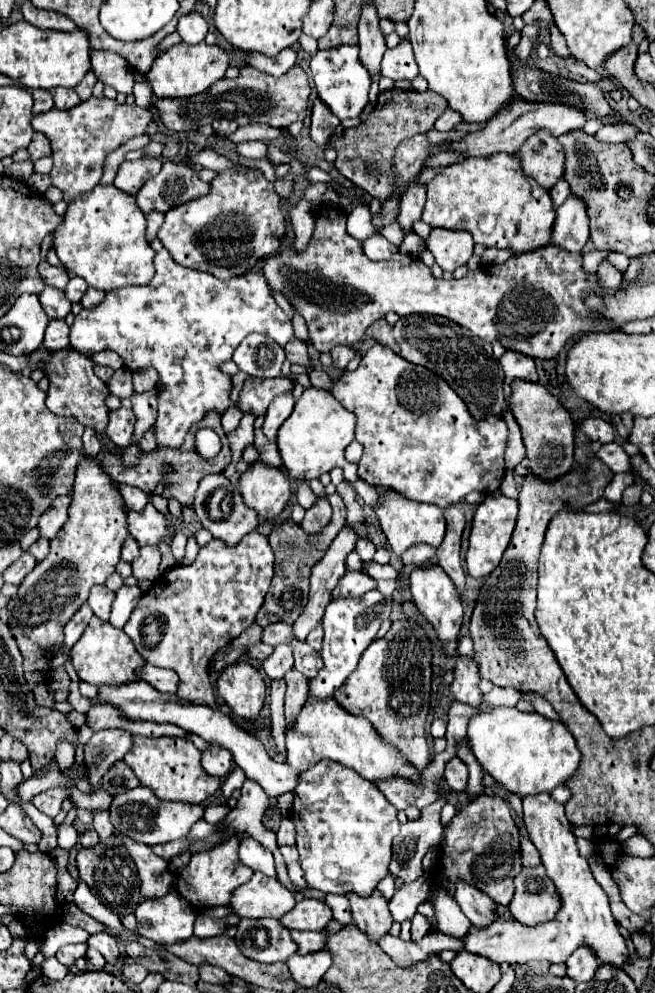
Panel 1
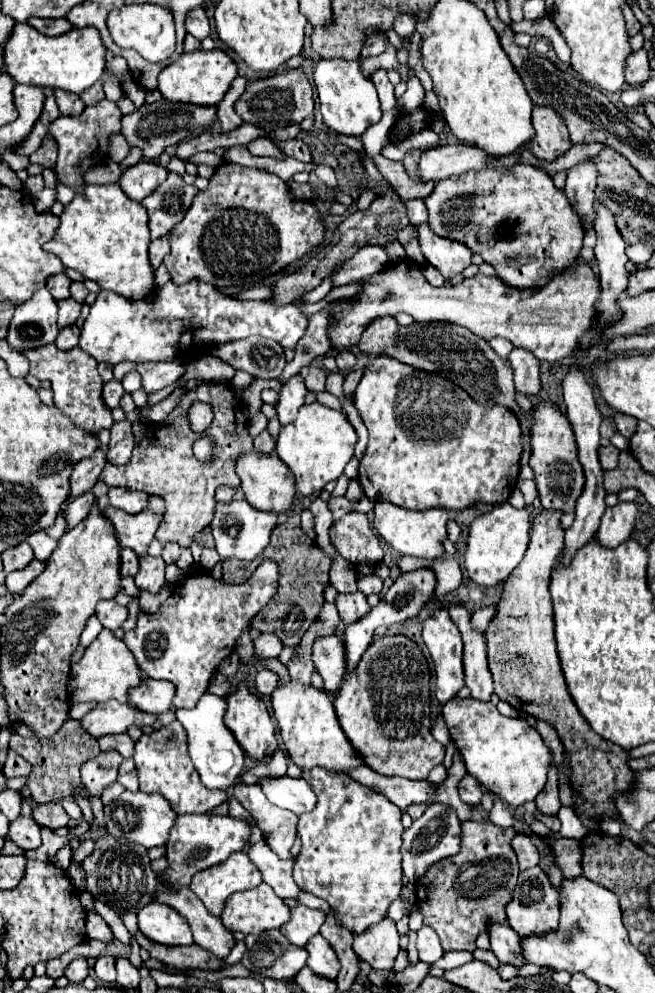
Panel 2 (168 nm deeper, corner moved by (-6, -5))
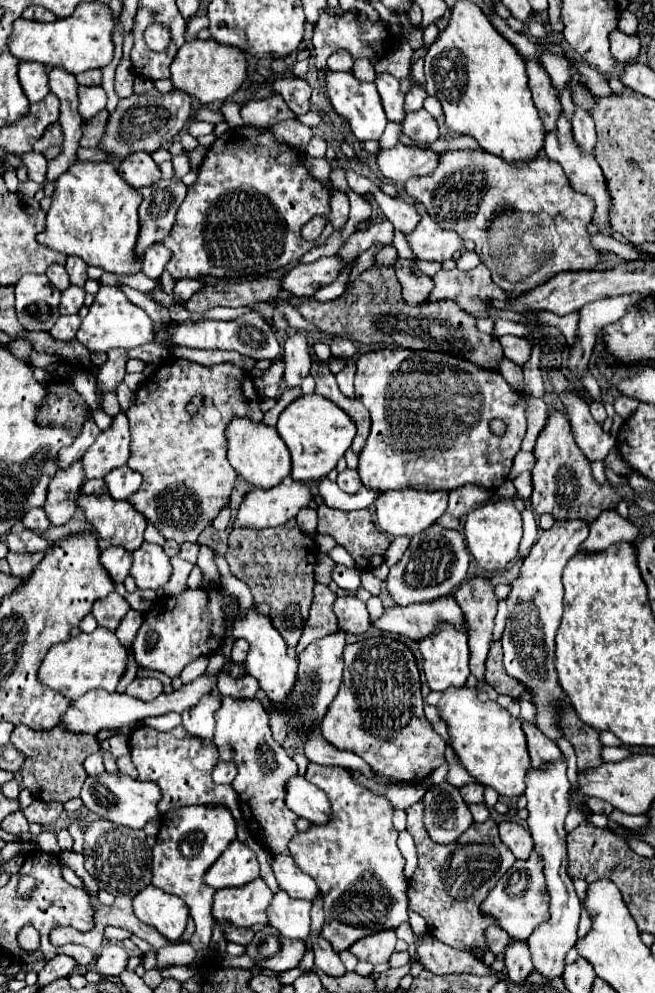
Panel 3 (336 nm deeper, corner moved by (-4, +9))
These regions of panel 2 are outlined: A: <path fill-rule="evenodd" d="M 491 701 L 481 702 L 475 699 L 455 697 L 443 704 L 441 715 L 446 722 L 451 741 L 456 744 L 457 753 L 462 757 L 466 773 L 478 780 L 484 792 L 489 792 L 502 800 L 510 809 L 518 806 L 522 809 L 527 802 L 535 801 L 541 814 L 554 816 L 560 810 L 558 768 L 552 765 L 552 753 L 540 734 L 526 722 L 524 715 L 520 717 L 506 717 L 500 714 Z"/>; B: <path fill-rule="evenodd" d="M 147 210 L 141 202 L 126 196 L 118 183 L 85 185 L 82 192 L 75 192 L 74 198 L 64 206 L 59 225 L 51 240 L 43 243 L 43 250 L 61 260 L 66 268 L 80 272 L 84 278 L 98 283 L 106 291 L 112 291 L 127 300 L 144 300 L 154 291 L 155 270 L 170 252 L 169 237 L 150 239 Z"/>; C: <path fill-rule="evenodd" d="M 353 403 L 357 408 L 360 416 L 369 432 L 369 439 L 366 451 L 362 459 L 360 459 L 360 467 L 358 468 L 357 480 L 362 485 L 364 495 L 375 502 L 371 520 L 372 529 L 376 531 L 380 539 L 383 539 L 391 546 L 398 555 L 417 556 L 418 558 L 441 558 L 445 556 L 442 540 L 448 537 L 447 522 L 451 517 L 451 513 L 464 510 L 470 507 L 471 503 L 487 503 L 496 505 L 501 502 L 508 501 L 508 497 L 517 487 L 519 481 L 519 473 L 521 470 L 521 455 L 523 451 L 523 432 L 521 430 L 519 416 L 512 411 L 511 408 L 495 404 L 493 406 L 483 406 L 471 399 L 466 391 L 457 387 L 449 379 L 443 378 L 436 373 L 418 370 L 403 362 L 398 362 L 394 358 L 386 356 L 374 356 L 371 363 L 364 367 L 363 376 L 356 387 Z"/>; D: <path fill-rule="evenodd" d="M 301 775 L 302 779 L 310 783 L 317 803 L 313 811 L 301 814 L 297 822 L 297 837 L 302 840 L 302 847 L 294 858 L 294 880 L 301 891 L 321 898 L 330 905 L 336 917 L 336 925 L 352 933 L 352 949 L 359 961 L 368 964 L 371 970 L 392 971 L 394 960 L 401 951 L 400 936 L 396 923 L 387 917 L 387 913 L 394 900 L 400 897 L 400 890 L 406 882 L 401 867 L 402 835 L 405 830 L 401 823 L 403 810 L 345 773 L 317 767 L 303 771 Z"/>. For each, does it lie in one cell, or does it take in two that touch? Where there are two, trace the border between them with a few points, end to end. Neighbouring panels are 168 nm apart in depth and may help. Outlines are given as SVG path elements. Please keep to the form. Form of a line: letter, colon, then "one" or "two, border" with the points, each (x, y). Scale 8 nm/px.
A: two, border (551, 764), (547, 771), (546, 781), (542, 789), (535, 796), (535, 800)
B: two, border (151, 240), (148, 245), (148, 258), (154, 270)
C: two, border (375, 503), (379, 500), (384, 500), (410, 509), (443, 507), (451, 512)
D: two, border (386, 917), (384, 916), (375, 924), (370, 925), (361, 934), (354, 937)

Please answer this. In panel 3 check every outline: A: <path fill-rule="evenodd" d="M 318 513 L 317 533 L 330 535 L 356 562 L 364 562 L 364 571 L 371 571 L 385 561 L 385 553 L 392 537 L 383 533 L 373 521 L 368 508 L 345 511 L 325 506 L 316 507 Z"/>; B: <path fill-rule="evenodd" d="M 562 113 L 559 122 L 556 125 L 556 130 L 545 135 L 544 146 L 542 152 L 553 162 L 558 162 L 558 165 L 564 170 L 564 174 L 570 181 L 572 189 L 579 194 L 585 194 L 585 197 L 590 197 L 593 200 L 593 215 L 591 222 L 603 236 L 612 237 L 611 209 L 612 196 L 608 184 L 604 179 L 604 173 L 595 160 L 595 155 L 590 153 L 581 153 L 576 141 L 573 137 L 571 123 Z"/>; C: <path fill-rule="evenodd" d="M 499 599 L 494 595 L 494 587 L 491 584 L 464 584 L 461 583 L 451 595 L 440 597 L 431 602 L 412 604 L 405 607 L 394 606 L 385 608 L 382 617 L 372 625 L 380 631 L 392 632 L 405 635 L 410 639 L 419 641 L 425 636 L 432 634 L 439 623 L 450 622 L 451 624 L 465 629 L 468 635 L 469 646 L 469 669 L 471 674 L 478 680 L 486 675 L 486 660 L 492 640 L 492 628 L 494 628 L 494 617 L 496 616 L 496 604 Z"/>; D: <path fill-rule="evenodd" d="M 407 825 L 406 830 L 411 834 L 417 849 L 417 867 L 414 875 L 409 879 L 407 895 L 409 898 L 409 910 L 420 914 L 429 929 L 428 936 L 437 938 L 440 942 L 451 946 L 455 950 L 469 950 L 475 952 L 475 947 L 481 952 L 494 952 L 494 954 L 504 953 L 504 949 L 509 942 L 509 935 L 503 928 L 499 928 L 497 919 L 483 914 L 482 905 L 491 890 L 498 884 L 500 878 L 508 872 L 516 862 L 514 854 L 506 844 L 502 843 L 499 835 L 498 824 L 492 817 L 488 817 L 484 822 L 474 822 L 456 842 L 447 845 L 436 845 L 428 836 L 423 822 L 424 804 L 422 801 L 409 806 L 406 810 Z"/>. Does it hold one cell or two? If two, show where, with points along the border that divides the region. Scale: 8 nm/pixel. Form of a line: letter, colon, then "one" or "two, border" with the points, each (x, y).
A: one
B: one
C: two, border (452, 593), (454, 601), (462, 611), (466, 629)
D: two, border (497, 925), (490, 925), (483, 932), (484, 942), (489, 950)

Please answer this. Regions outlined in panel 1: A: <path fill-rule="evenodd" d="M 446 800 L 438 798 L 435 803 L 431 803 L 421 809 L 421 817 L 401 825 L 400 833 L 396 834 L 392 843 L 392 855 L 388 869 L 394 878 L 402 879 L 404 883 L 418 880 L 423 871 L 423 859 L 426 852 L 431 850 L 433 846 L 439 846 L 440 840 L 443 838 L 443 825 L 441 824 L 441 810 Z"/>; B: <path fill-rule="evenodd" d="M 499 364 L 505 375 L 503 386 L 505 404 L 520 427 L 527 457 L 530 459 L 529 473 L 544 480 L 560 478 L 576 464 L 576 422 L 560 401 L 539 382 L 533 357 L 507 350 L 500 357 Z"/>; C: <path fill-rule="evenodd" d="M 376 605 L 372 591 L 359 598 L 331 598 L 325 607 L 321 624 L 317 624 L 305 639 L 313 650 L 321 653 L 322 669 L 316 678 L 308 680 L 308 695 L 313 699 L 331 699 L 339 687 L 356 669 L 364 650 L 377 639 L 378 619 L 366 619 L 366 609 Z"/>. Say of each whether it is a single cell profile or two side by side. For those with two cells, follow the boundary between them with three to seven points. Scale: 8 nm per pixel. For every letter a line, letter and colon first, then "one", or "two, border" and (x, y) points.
A: one
B: two, border (538, 382), (520, 378), (515, 379), (510, 384), (507, 405)
C: two, border (321, 624), (322, 642), (319, 651)

